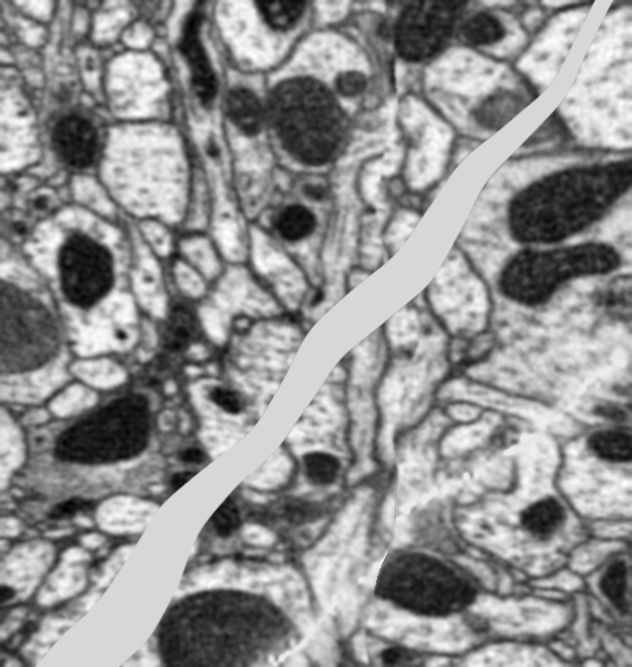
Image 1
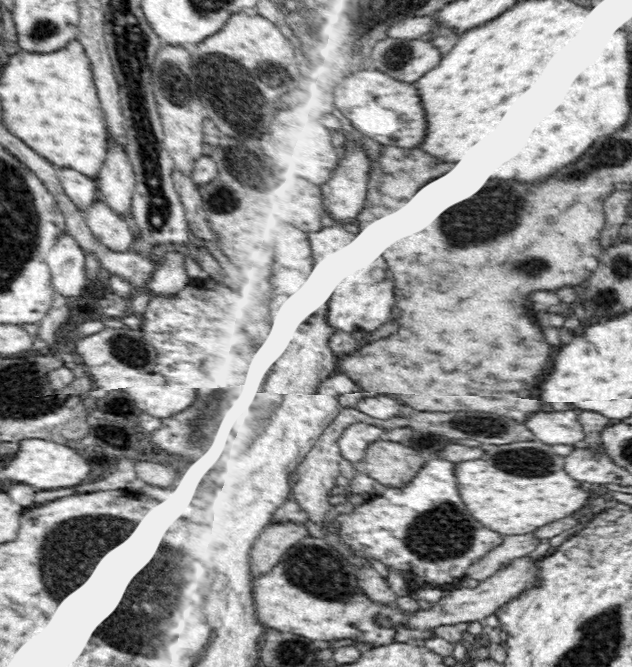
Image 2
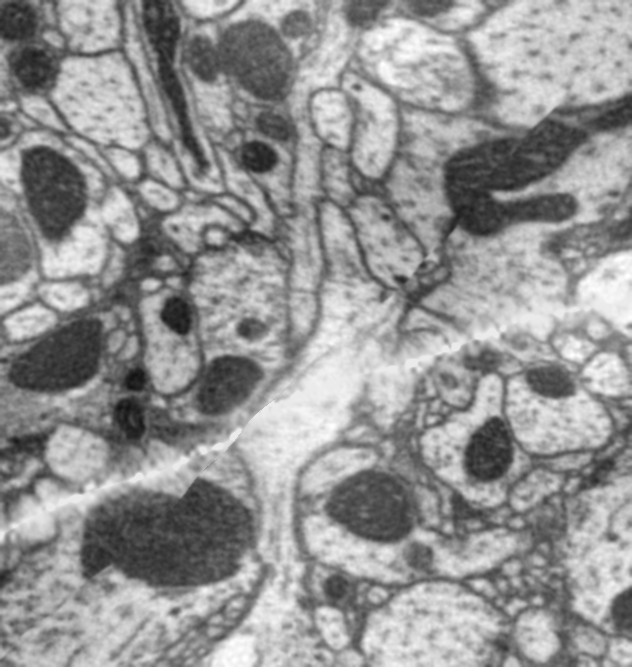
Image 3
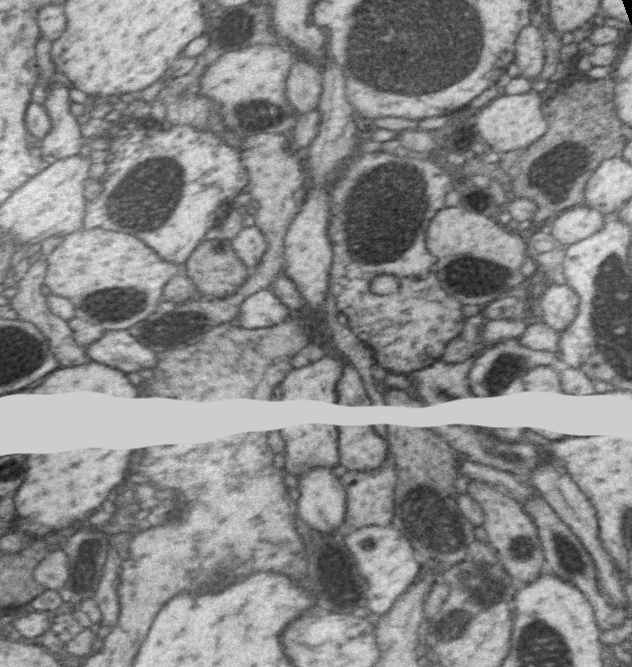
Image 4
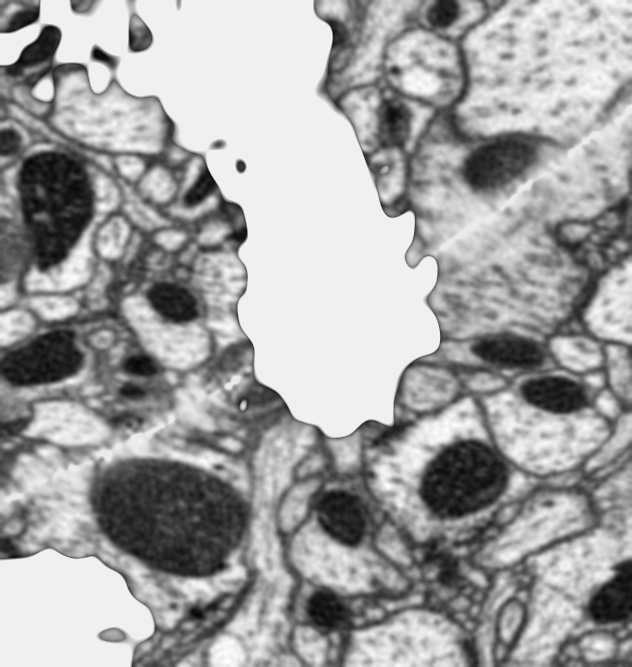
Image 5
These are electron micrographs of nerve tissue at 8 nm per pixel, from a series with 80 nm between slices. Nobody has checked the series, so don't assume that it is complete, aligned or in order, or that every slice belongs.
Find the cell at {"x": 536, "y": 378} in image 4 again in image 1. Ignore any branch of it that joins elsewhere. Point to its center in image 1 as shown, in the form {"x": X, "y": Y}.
{"x": 191, "y": 283}

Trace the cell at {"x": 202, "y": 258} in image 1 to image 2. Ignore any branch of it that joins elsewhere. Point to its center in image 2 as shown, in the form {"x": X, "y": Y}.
{"x": 115, "y": 185}

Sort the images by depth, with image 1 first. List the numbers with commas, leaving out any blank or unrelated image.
1, 3, 2, 5, 4

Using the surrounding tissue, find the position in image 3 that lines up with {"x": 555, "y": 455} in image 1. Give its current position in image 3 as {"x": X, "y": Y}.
{"x": 503, "y": 387}

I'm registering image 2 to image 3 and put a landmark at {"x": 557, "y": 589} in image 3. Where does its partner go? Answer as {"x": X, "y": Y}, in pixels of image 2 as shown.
{"x": 504, "y": 646}

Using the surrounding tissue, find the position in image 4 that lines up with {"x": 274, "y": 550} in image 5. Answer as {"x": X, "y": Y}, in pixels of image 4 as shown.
{"x": 305, "y": 49}

